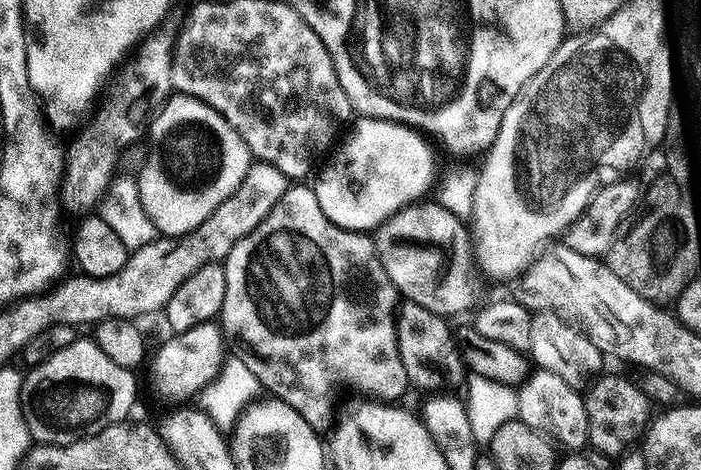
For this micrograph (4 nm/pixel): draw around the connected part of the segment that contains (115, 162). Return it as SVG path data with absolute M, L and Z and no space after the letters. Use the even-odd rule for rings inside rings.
M160 35L149 36L131 59L123 65L119 73L120 81L118 76L115 81L116 89L113 90L104 113L93 122L92 129L81 140L73 142L72 149L67 149L64 178L60 182L59 196L59 203L65 213L88 214L103 201L117 175L116 167L120 164L120 155L143 132L145 135L149 131L152 117L164 107L168 97L173 95L170 66L174 48L169 37L167 40Z

